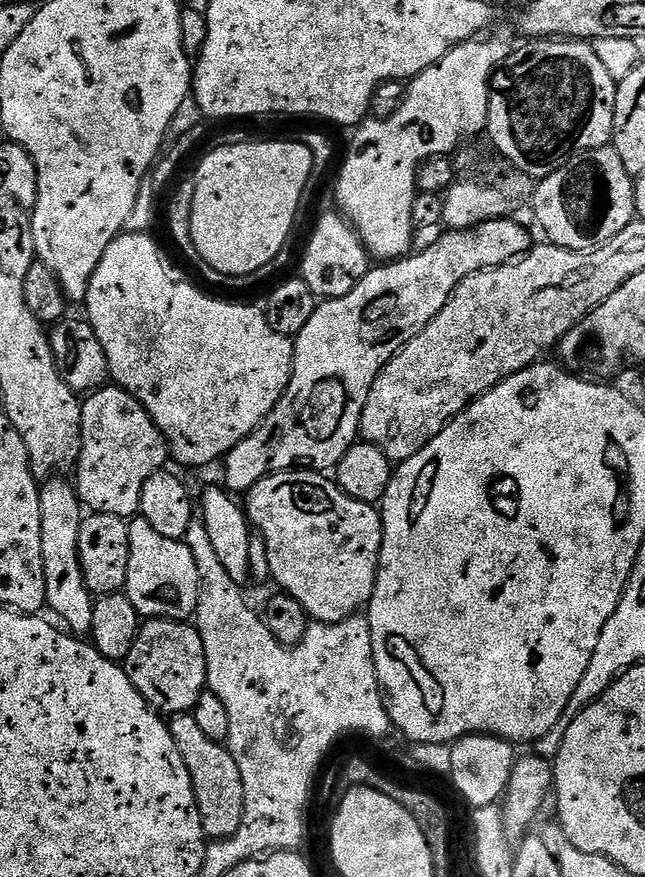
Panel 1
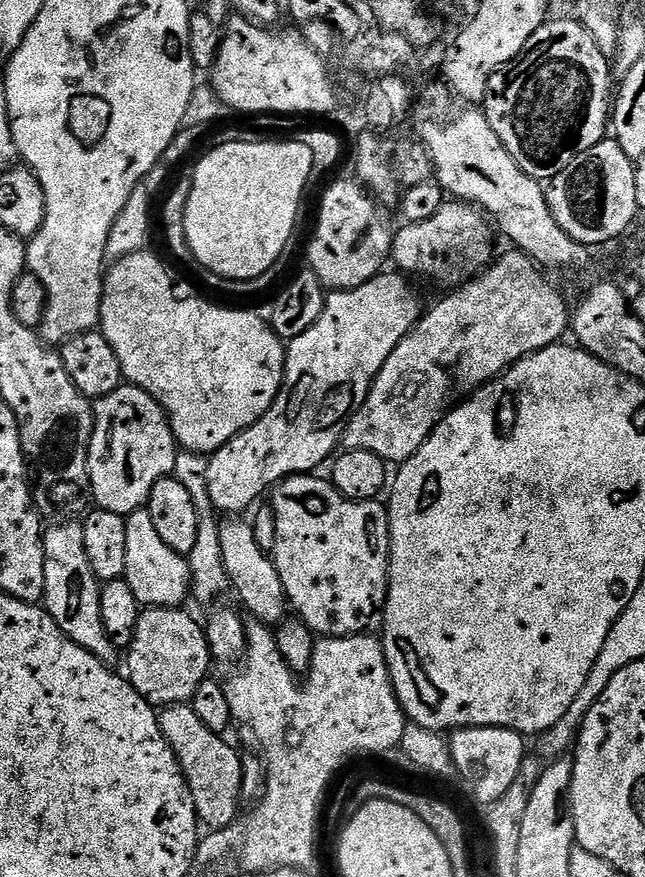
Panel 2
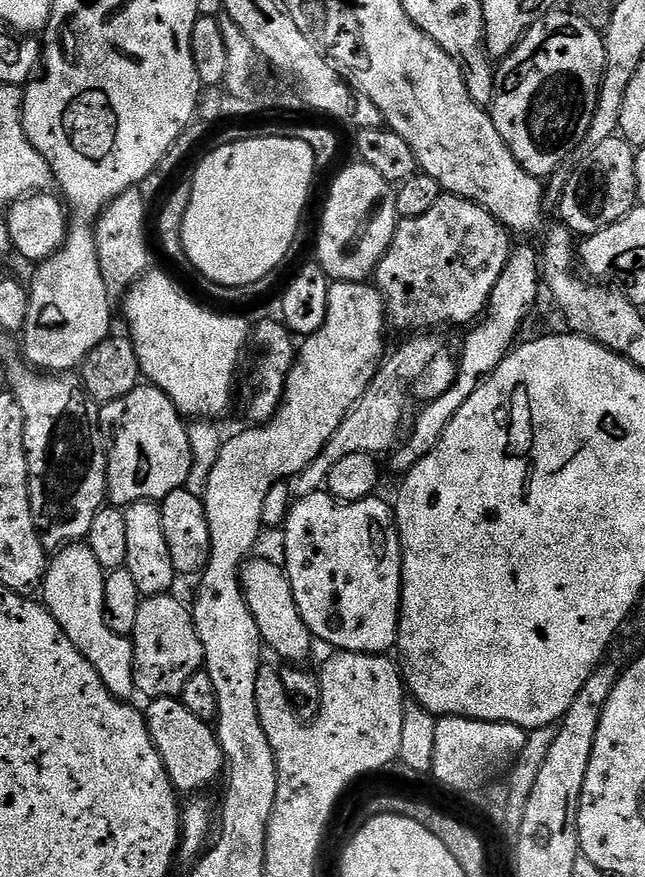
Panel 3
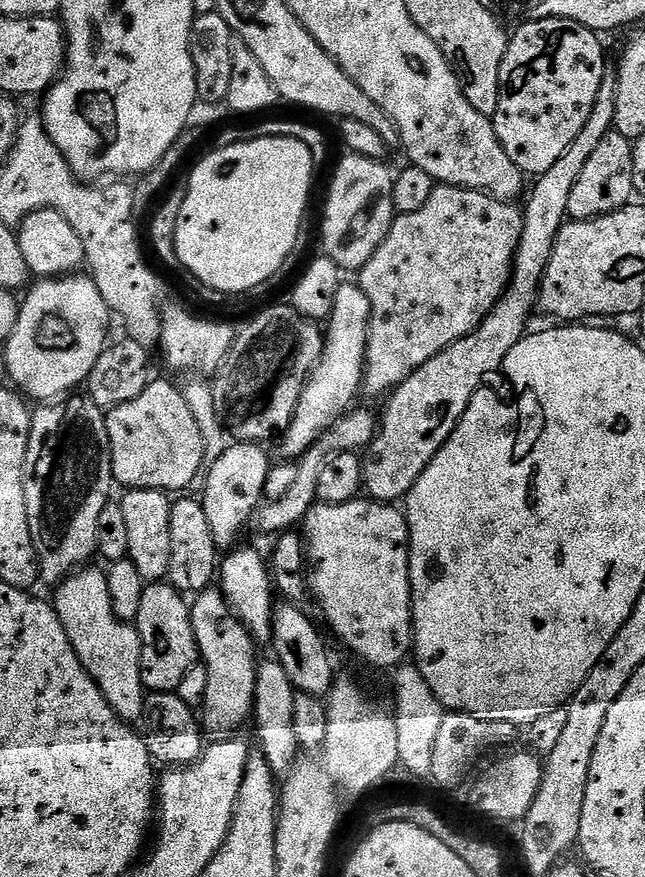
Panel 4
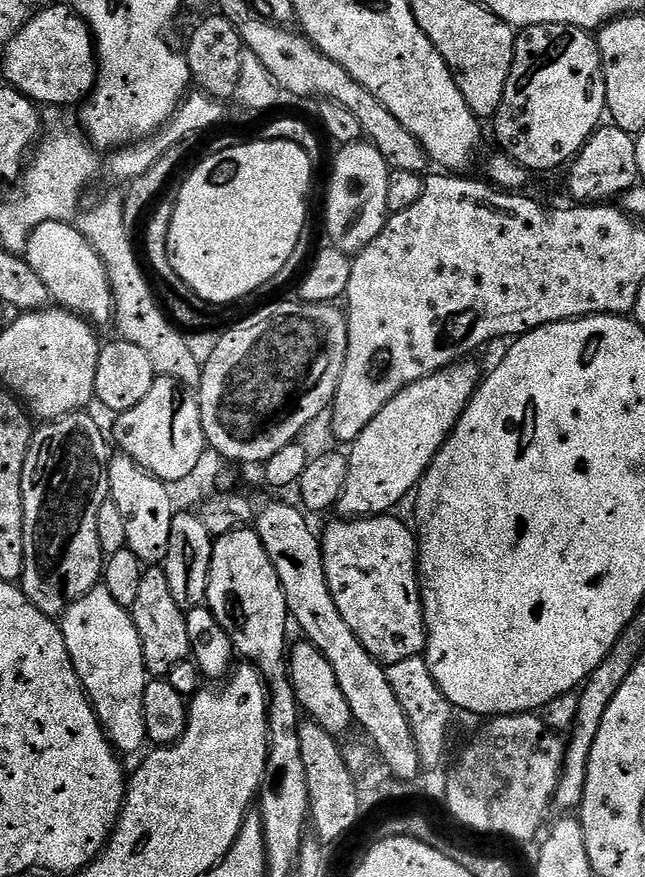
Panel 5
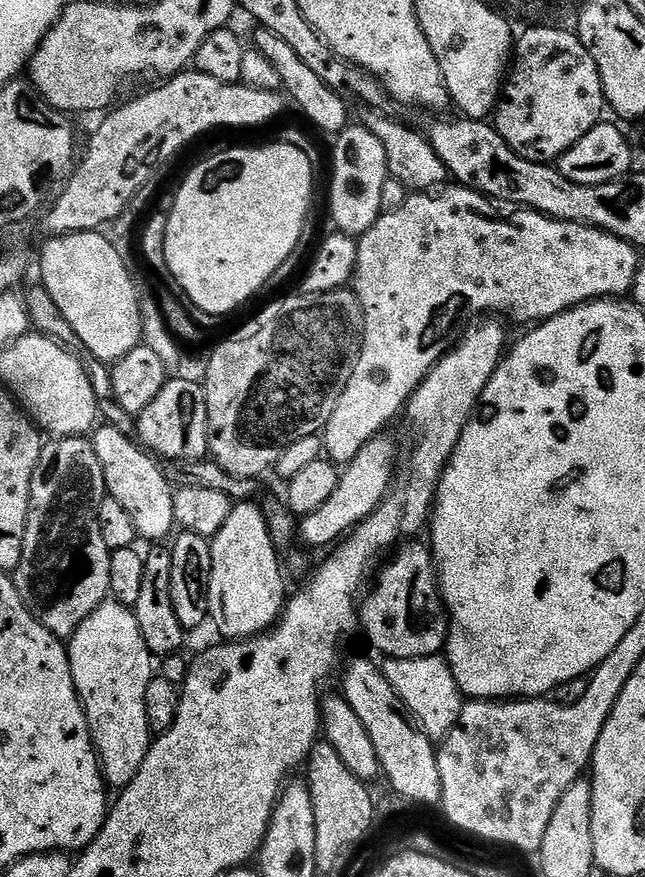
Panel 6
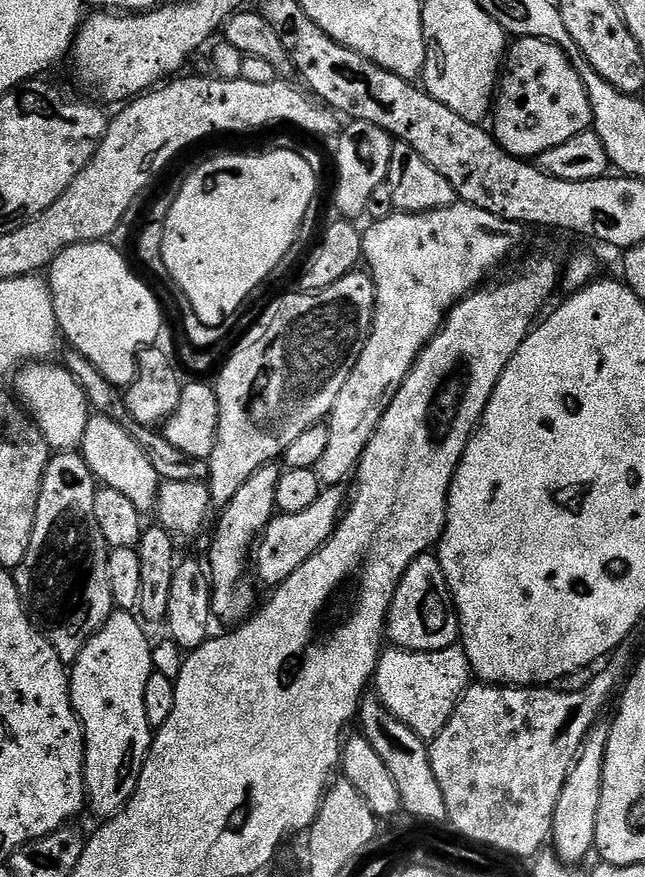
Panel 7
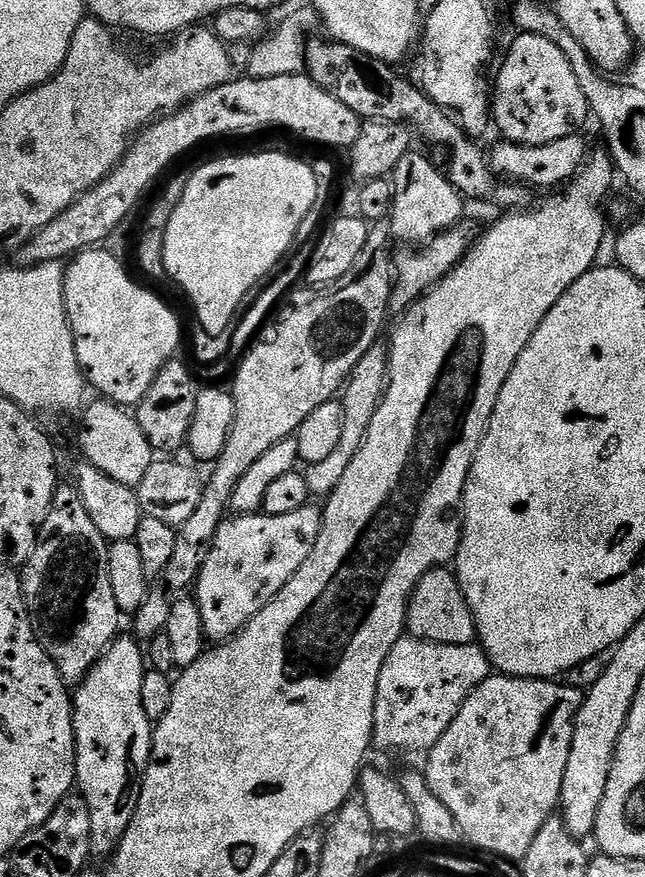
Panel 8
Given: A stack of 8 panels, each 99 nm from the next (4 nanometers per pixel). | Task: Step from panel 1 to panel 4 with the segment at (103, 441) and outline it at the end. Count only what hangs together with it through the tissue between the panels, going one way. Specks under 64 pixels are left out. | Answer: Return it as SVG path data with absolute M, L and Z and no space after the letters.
M156 379L134 402L107 409L104 421L110 438L113 481L124 490L149 488L175 494L190 487L196 475L198 480L204 468L204 439L192 410L193 405L170 381Z

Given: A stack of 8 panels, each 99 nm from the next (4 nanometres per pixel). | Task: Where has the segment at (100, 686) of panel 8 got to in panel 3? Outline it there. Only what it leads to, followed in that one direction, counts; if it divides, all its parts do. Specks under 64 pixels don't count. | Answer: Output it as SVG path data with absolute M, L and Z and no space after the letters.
M87 543L67 544L59 549L48 561L48 571L44 573L42 585L42 603L51 616L62 626L66 638L74 642L78 654L98 670L98 678L110 690L110 694L118 700L131 701L137 695L136 683L134 682L134 650L129 637L114 634L110 626L104 621L104 577L106 569L100 565L98 558L88 549Z

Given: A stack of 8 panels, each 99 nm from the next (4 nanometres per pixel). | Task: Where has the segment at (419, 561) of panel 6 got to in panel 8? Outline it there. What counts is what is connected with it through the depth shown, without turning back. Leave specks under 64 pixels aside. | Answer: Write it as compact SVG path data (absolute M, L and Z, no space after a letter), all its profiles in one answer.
M451 567L430 570L418 582L418 586L412 591L411 600L408 601L406 632L409 636L431 644L462 646L476 640L476 620Z

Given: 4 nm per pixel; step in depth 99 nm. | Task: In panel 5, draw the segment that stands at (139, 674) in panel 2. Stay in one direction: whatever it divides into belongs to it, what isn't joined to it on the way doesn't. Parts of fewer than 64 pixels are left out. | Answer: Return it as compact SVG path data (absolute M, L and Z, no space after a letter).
M145 567L138 599L130 611L142 642L144 665L153 677L167 677L168 672L178 666L178 662L189 659L192 643L188 633L188 617L185 609L180 608L178 602L174 602L174 594L170 594L170 582L166 582L163 567Z

